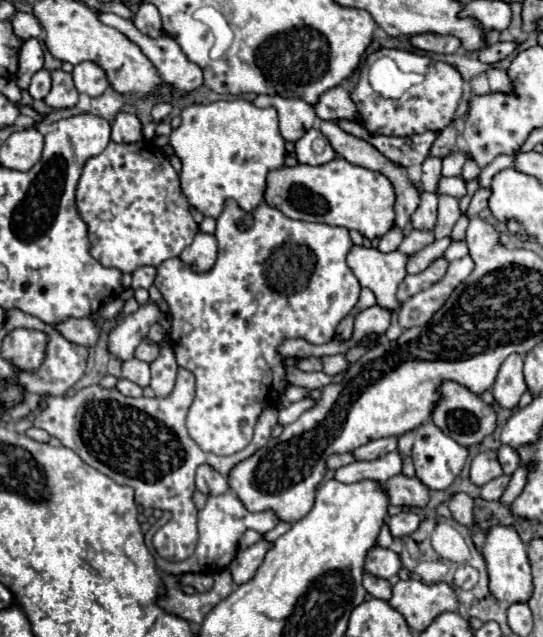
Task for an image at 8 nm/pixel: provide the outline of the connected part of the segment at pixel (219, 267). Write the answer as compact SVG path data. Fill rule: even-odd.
M226 200L224 202L222 214L216 218L218 260L208 272L194 272L180 258L170 258L170 260L166 260L164 264L158 266L158 276L154 280L154 286L160 290L162 298L166 300L166 304L170 308L170 322L172 322L170 344L172 344L172 350L176 354L178 366L188 368L196 376L196 396L194 396L194 402L192 402L192 406L188 410L188 416L186 416L188 434L204 452L212 452L212 454L218 454L218 456L228 456L228 454L234 454L234 452L246 448L250 444L250 440L252 440L254 424L256 424L258 416L262 414L262 410L272 406L278 400L278 396L284 392L288 382L286 382L284 358L278 356L278 346L284 340L288 340L288 338L304 338L304 340L308 340L312 344L330 342L334 338L334 334L336 334L338 322L356 306L358 296L360 296L360 284L358 284L356 276L352 276L352 272L348 272L348 264L344 264L344 256L348 254L348 248L352 248L352 240L350 240L346 228L336 228L336 226L330 226L330 224L308 224L308 222L292 220L292 218L284 216L278 208L272 208L272 206L264 204L264 202L260 202L252 210L252 226L246 228L246 230L240 228L242 216L244 216L244 210L234 200Z

